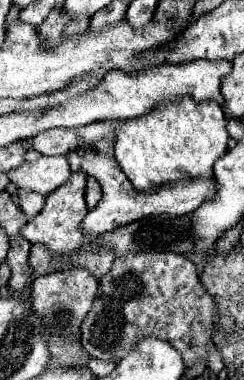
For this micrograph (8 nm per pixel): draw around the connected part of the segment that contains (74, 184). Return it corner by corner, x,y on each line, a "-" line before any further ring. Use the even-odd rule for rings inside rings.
70,152
68,154
68,162
70,162
70,170
72,170
72,176
66,184
62,184
60,188
56,188
56,192
50,192
46,196
46,204
42,208
42,212
38,216
34,216
24,228
22,228
22,236
30,242
30,244
42,244
48,248
48,252
52,252
52,256
62,256
62,258
68,258
74,266
82,266
82,268
88,268
92,274
96,276
102,276
114,254
106,254
106,262
98,262
100,254
98,254
98,248
90,250
92,244
98,242
98,236
96,234
88,234
82,230
82,220
84,216
88,214
88,208
86,208
86,202
84,202
84,186
86,186
86,176
80,168
80,156
76,156
76,152
-
84,250
90,250
90,254
82,254

